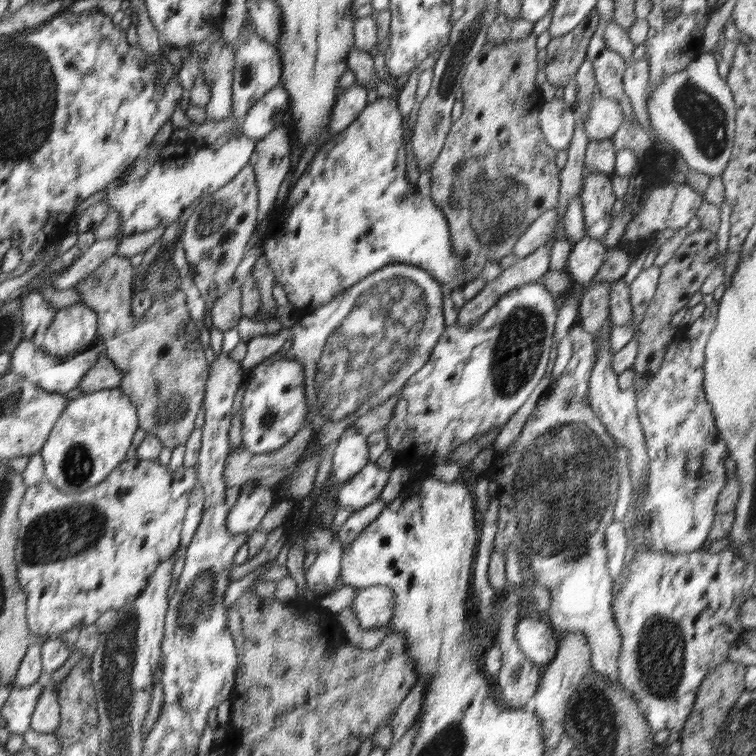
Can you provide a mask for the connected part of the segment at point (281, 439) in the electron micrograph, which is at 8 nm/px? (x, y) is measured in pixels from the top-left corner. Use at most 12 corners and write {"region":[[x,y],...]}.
{"region":[[304,365],[250,370],[241,440],[252,454],[281,448],[306,424]]}

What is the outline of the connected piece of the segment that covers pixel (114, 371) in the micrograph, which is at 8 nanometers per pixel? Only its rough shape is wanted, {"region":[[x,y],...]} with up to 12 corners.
{"region":[[100,355],[80,380],[84,394],[117,388],[122,372]]}

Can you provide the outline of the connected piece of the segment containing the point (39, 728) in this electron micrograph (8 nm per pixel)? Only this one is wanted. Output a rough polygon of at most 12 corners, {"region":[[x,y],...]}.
{"region":[[57,693],[39,694],[30,729],[52,733],[60,724]]}

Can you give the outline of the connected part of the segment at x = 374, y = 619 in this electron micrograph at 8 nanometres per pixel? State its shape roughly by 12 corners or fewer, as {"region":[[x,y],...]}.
{"region":[[359,589],[348,610],[364,630],[389,626],[393,590]]}

